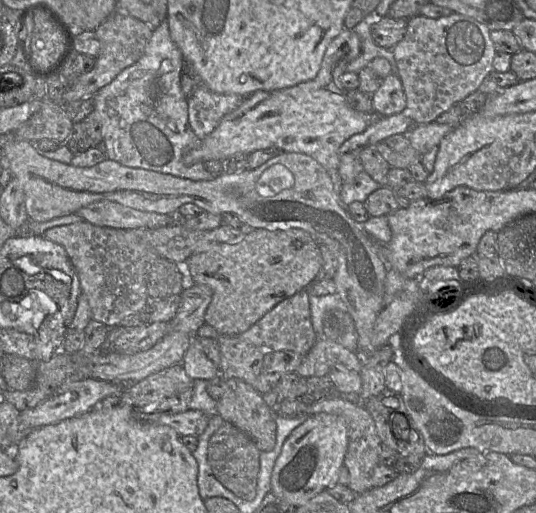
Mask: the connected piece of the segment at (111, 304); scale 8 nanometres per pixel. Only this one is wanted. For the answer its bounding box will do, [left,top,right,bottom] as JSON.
[43,221,158,329]

